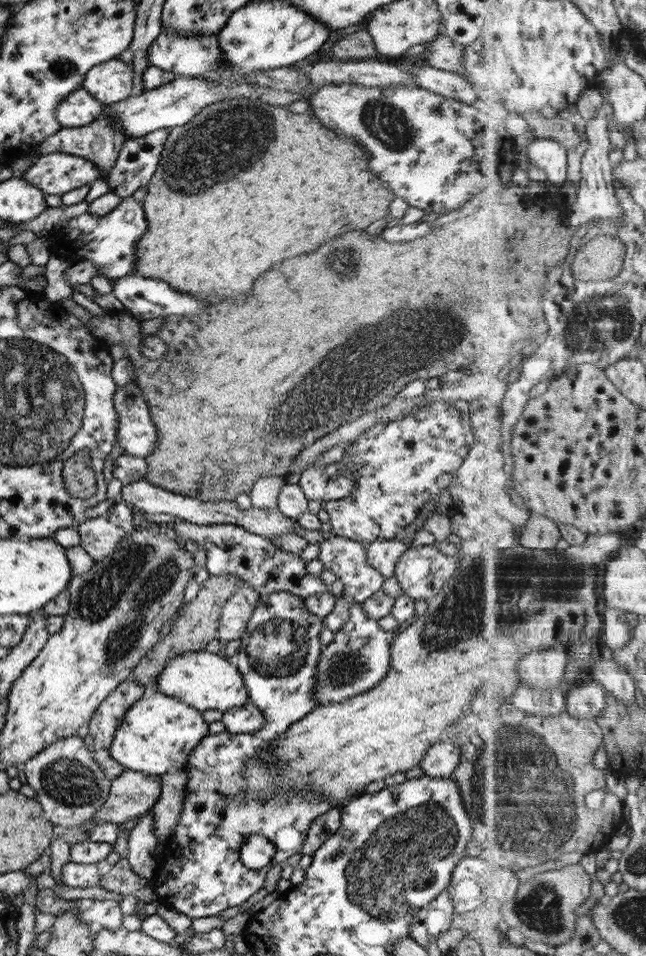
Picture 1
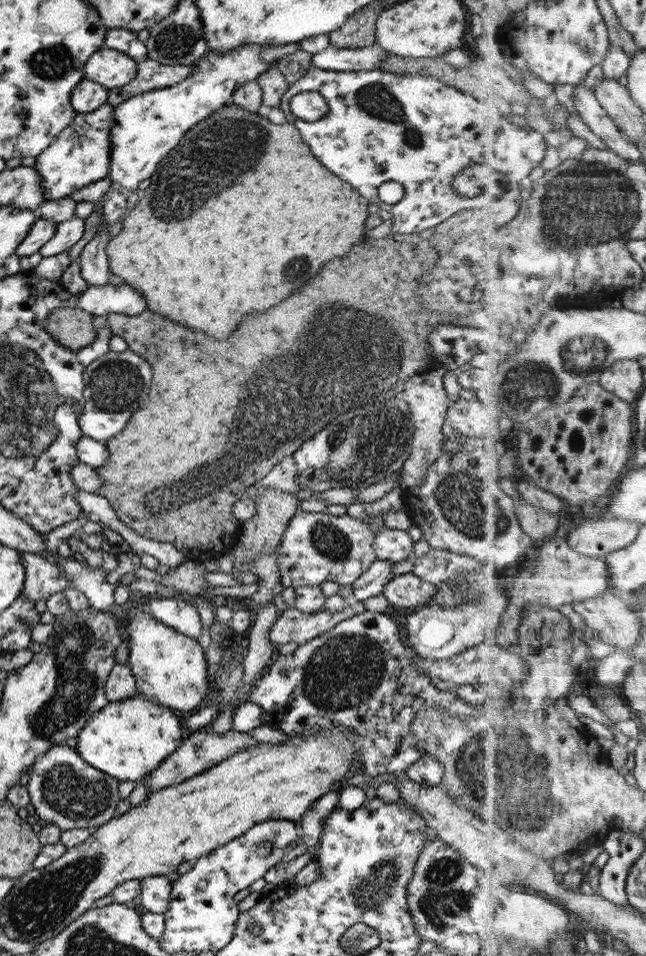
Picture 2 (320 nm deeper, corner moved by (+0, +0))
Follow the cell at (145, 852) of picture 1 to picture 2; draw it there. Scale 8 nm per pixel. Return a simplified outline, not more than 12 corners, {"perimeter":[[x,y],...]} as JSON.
{"perimeter":[[163,874],[143,878],[138,896],[147,912],[163,915],[171,883]]}

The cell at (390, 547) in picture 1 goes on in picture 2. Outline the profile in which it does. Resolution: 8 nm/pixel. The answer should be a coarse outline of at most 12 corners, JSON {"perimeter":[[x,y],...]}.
{"perimeter":[[375,531],[377,559],[396,563],[411,557],[407,531]]}

